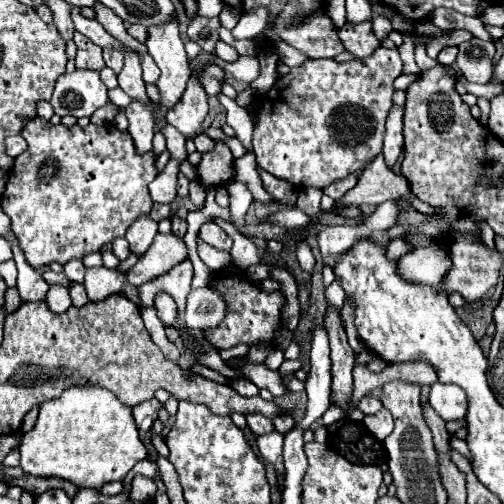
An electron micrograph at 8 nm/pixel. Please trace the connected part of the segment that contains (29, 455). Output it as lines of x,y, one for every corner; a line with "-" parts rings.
100,386
68,388
60,398
40,404
36,426
20,440
20,468
32,476
56,476
70,480
78,488
102,488
106,482
122,480
138,460
146,458
146,448
140,442
136,422
132,420
132,408
120,404
120,400

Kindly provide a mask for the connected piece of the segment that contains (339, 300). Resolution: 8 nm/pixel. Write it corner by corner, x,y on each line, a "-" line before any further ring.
334,280
328,288
326,288
326,300
328,304
332,304
334,308
342,310
342,304
344,304
344,288
340,288
340,280

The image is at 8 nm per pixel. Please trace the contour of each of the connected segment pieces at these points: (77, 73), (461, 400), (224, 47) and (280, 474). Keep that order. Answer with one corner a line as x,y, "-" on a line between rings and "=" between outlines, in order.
74,70
56,80
50,104
58,116
92,116
108,100
108,90
96,70
=
432,384
430,406
442,420
462,420
466,416
466,394
454,384
=
219,40
215,45
215,51
218,57
226,62
234,62
238,59
239,55
237,51
230,45
=
272,432
266,436
260,436
256,440
260,456
270,462
276,468
276,480
278,480
278,492
282,492
282,480
284,480
284,464
282,464
282,442
284,436
280,432

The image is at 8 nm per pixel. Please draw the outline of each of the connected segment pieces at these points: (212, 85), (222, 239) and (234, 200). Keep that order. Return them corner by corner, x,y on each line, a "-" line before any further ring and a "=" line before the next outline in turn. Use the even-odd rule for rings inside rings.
206,64
202,70
196,72
202,88
206,90
206,94
214,96
220,92
220,82
224,80
224,70
218,68
216,64
=
206,222
206,224
200,228
200,238
202,238
204,242
208,242
210,246
218,248
218,250
226,250
226,252
232,250
232,240
230,240
228,234
226,234
220,226
216,226
214,222
=
234,182
228,188
228,192
230,192
230,216
232,216
232,224
236,228
242,228
244,226
246,210
252,204
252,194
248,192
246,184
242,184
242,182

